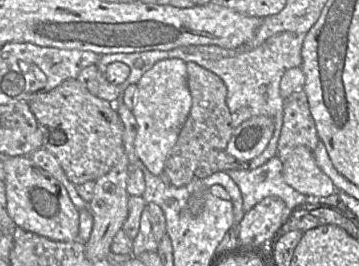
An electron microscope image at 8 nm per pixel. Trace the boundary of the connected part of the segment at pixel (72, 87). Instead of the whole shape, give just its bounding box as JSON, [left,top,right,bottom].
[27,79,124,186]

